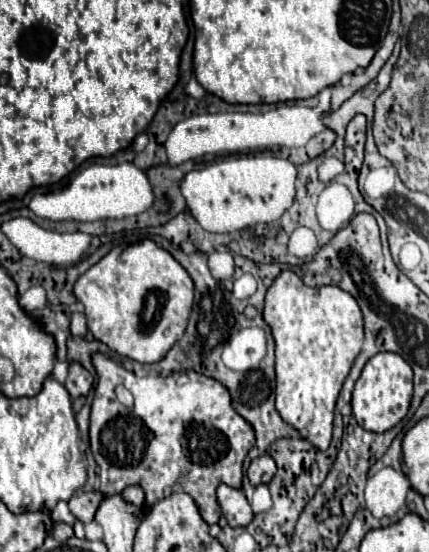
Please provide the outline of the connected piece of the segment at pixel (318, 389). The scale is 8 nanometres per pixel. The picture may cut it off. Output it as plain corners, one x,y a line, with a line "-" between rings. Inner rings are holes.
283,271
267,291
265,321
275,337
277,411
317,449
327,451
335,401
363,345
361,309
353,295
335,285
307,287
293,271

